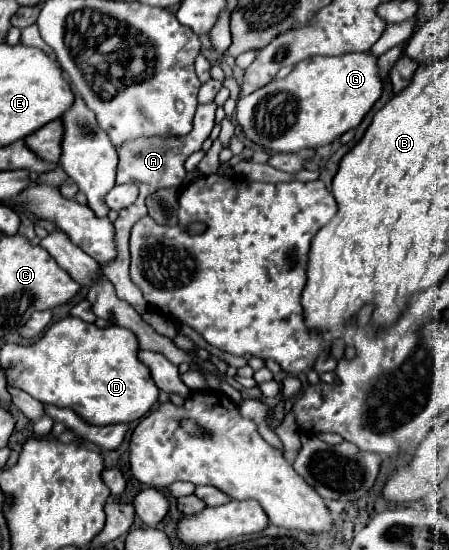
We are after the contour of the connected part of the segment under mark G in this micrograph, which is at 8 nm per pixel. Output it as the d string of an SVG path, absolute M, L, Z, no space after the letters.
M369 51L345 53L339 57L311 57L307 61L297 63L295 69L285 79L281 81L275 79L263 89L257 89L255 93L241 97L237 101L235 121L243 129L243 135L255 145L263 147L265 151L295 153L305 147L317 149L317 147L333 143L345 131L355 129L363 121L367 111L373 107L373 103L381 97L381 89L383 89L383 83L379 79L377 57L373 57Z

